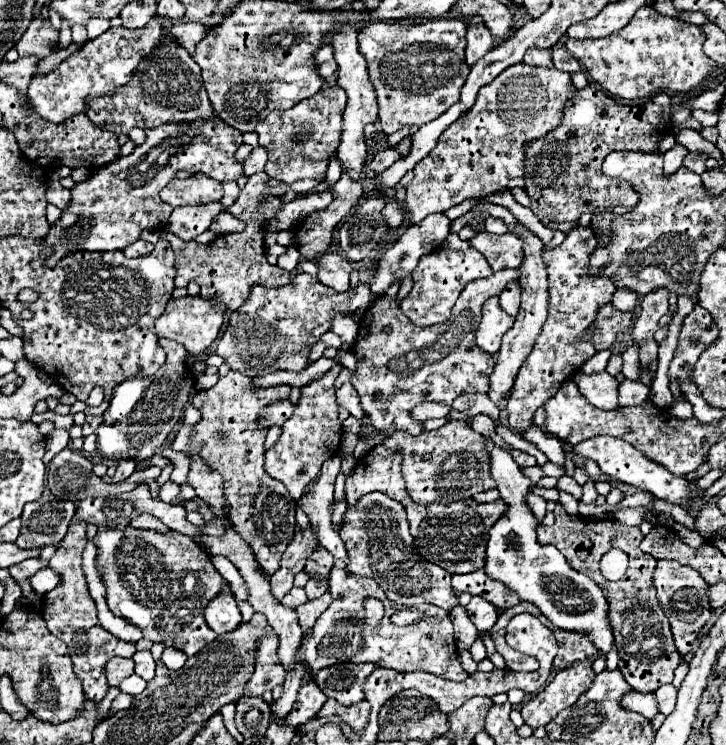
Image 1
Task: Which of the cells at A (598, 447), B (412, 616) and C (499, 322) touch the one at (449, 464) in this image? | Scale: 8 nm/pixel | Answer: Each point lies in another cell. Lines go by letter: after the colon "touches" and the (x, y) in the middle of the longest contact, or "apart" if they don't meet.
A: apart
B: apart
C: apart

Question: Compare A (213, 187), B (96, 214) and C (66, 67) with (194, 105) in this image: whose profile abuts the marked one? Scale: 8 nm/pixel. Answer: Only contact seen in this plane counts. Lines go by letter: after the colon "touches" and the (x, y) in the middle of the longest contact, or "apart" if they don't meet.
A: apart
B: touches (180, 121)
C: touches (130, 79)

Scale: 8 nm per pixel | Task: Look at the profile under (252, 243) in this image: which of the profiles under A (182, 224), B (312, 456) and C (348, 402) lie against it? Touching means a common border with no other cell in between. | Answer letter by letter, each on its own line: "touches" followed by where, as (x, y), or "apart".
A: touches (178, 236)
B: apart
C: apart

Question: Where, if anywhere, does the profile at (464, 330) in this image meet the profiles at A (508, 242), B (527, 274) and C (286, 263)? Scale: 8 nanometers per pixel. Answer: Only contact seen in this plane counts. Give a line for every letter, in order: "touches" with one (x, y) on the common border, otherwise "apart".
A: touches (506, 268)
B: touches (491, 374)
C: apart

